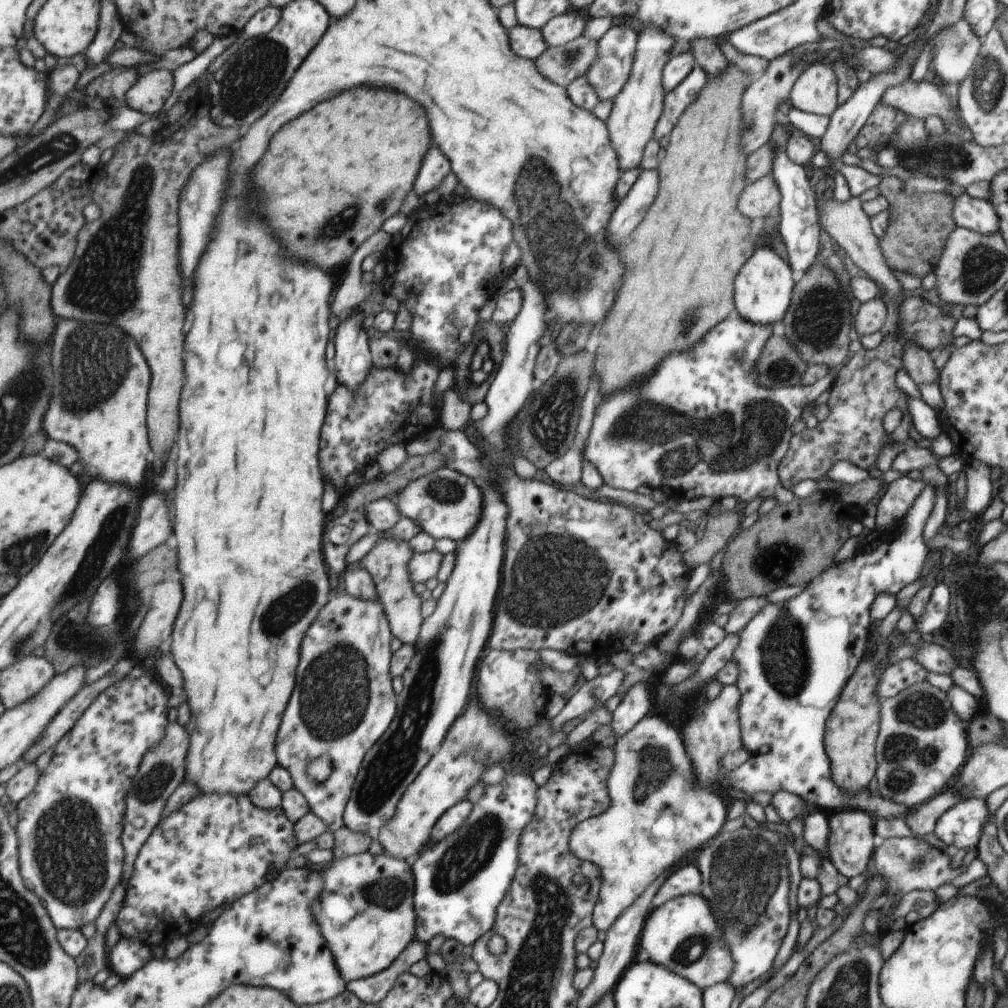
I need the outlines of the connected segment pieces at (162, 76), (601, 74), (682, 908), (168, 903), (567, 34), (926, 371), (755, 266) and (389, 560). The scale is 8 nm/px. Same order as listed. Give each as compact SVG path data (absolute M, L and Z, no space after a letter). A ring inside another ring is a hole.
M152 70L130 89L127 103L132 109L157 116L172 103L176 83L175 72Z
M631 24L611 28L598 41L599 54L585 77L598 92L600 100L614 100L626 84L634 54L637 33Z
M699 892L668 900L653 909L645 920L638 947L650 962L670 968L702 990L728 981L735 971L735 958L731 946L724 940L723 926L707 898Z
M198 796L176 816L164 820L164 824L156 828L152 840L144 846L126 898L126 908L118 918L122 938L142 940L153 948L166 948L176 938L190 934L206 912L212 912L222 904L232 904L262 888L268 883L267 876L271 871L280 873L282 862L288 864L296 856L301 843L296 836L295 823L283 806L274 810L260 808L251 796Z
M570 9L563 15L555 16L541 28L548 46L562 46L575 38L581 37L591 17L586 11Z
M908 342L904 346L903 369L918 386L926 383L939 384L940 372L936 370L933 360L929 352L914 342Z
M756 248L756 252L744 263L736 279L736 314L742 316L746 322L774 326L778 324L788 306L794 292L794 280L790 274L791 265L770 248Z
M382 538L374 548L356 563L360 570L366 570L377 589L379 599L387 608L387 617L391 621L392 632L403 644L413 644L419 639L423 626L422 606L420 595L414 592L415 582L411 578L411 560L415 552L406 540Z

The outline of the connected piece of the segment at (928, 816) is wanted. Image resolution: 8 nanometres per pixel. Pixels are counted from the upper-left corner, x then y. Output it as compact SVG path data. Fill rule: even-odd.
M945 788L941 793L920 805L918 810L913 809L904 819L907 821L910 830L912 830L912 834L923 838L933 832L938 818L942 818L944 812L948 812L948 810L963 800L966 800L966 798L954 794L950 788ZM914 811L916 814L911 816Z

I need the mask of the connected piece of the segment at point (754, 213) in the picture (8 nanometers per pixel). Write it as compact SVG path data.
M772 176L748 184L739 198L740 212L756 221L778 214L781 194Z

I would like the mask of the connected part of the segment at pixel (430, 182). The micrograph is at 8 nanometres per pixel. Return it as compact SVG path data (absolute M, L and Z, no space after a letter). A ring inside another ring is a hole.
M432 148L432 152L428 152L423 160L419 179L416 180L416 195L422 198L424 194L438 188L450 171L451 161L448 156L443 151L440 152L438 148Z

